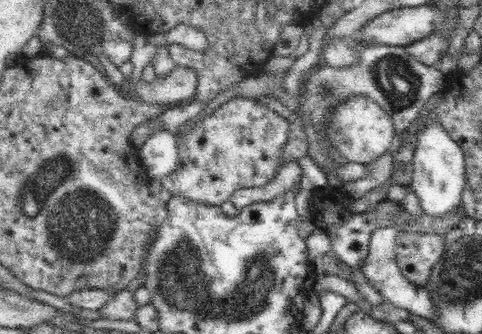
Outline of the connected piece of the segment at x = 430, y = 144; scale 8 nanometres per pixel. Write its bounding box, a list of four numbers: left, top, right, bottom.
[410,121,465,217]

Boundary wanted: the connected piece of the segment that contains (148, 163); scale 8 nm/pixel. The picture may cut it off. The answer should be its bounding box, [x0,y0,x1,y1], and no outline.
[138,129,177,180]

